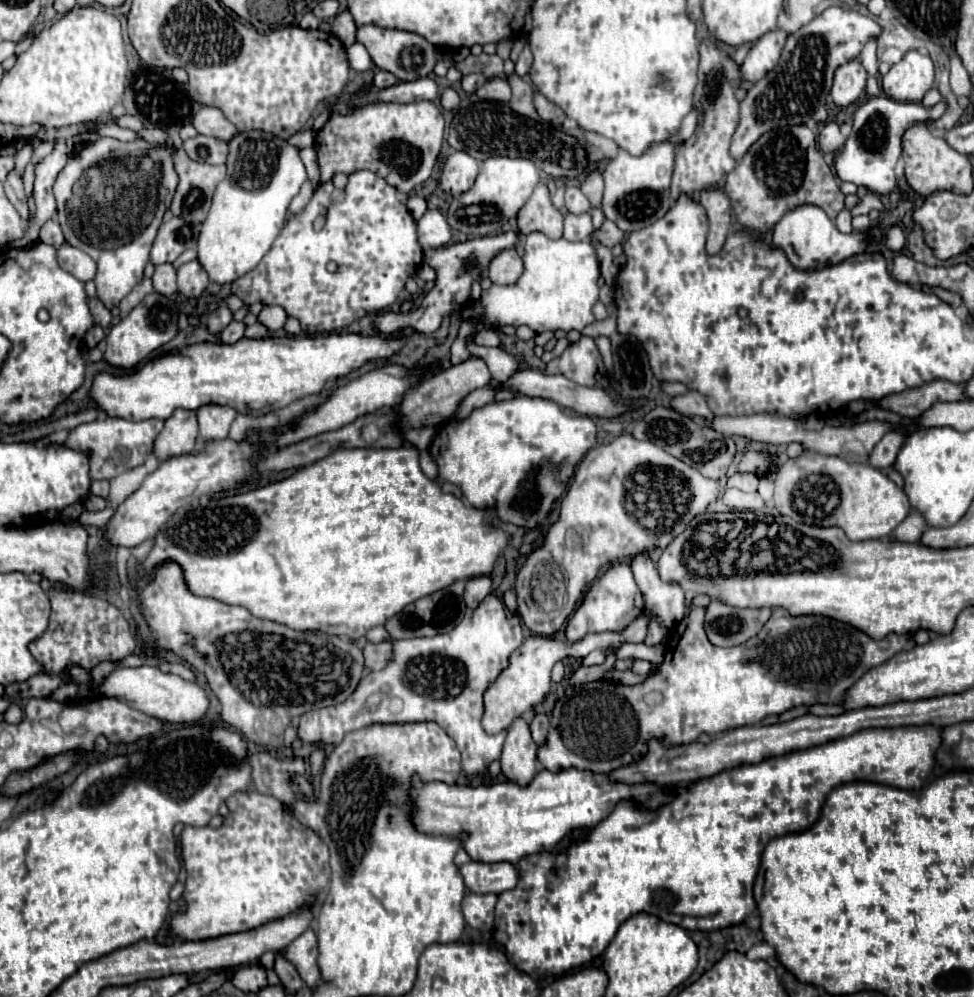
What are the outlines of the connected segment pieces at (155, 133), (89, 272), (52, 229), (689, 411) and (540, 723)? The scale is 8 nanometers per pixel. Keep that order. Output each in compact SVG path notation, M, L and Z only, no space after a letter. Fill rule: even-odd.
M142 129L140 137L146 139L148 143L158 143L158 145L164 145L168 139L168 135L162 129Z
M68 243L58 249L58 265L80 281L90 281L96 275L96 263L84 251Z
M46 221L40 227L40 241L48 243L48 245L52 245L56 249L64 243L64 235L62 235L62 229L60 229L58 221Z
M688 391L686 395L674 397L672 407L678 409L678 413L688 415L688 417L696 417L696 419L704 419L704 421L714 419L714 413L706 405L706 399L700 393L694 393L694 391Z
M536 711L532 721L530 721L530 731L532 731L532 739L536 743L536 747L544 745L546 743L546 735L548 735L548 715L544 711Z

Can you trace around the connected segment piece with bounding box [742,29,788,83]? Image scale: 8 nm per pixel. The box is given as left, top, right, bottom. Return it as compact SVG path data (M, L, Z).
M774 29L766 35L762 35L754 47L750 49L746 61L742 63L742 75L746 81L760 81L768 71L772 71L778 65L780 53L786 45L788 33L782 29Z

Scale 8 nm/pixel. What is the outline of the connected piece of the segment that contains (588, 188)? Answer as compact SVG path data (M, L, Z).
M592 171L588 173L588 177L584 179L582 183L582 193L586 193L588 201L594 205L594 207L600 207L600 201L602 201L602 171Z

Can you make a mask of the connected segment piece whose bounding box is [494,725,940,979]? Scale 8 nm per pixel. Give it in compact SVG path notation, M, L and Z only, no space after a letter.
M898 727L898 729L864 729L858 731L854 735L848 737L840 737L836 741L830 741L826 745L818 745L818 747L810 747L804 751L794 751L782 757L770 757L758 765L742 765L738 769L730 769L730 771L722 771L710 779L702 779L698 783L692 783L690 787L678 787L676 789L676 797L674 801L658 807L656 811L644 811L632 803L620 801L614 811L606 817L606 821L598 823L598 825L622 825L622 839L612 839L612 841L584 841L578 845L572 845L566 853L554 855L554 853L542 853L542 857L524 857L520 861L520 883L516 889L506 891L502 895L498 895L498 905L496 905L496 927L494 927L494 939L498 943L504 945L504 949L510 953L512 957L512 965L516 969L520 969L522 973L534 977L534 979L542 979L542 977L554 977L554 975L562 975L564 971L572 971L572 967L580 969L584 965L588 965L590 961L594 961L612 941L612 937L616 935L618 927L634 913L654 913L658 917L668 917L668 915L678 915L678 917L722 917L724 919L724 927L730 925L740 925L744 923L752 911L756 909L756 901L752 897L752 887L754 887L754 879L756 873L760 869L760 857L762 851L766 847L766 843L774 837L786 835L786 833L796 833L802 829L808 829L810 825L814 825L814 821L818 819L818 813L822 809L822 801L826 799L826 795L830 793L830 789L844 785L844 783L852 783L852 781L870 781L870 783L882 783L888 787L896 787L896 789L906 789L906 791L918 791L922 787L922 781L928 777L928 773L934 767L934 751L940 745L940 737L938 737L938 729L940 727Z

